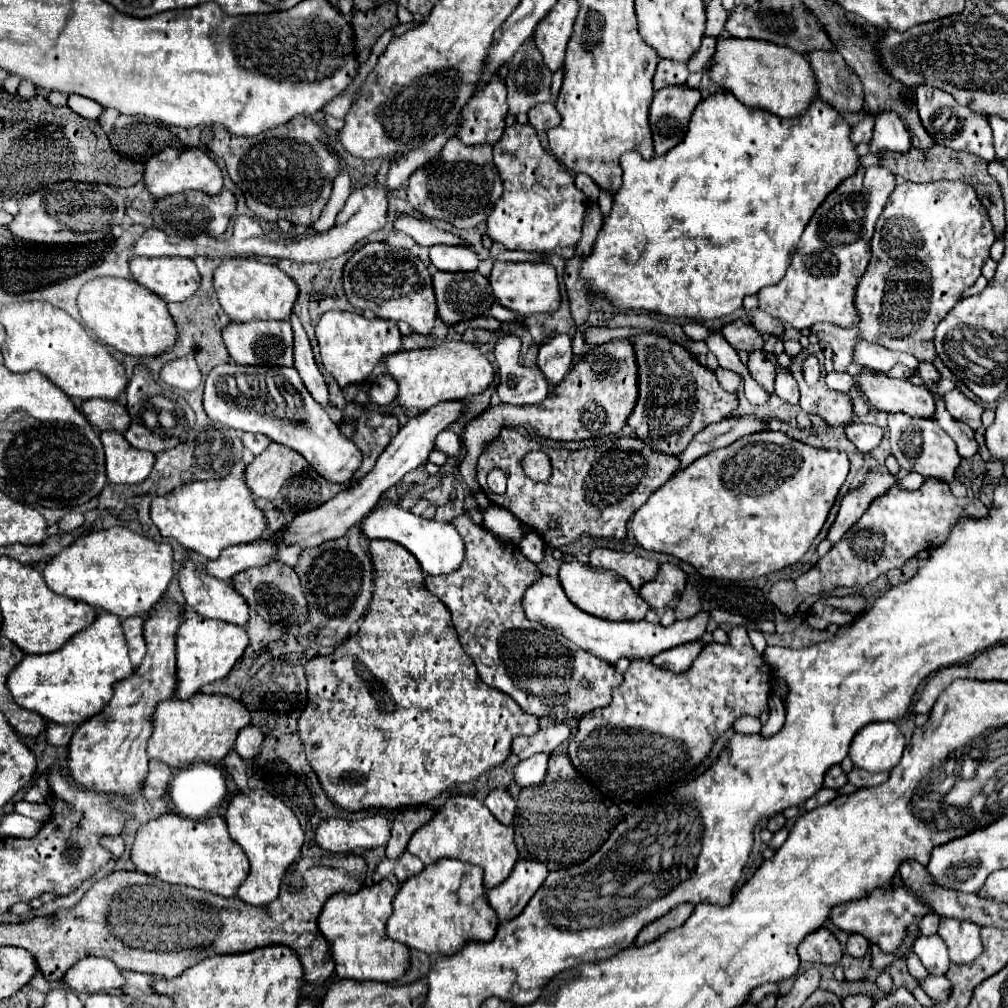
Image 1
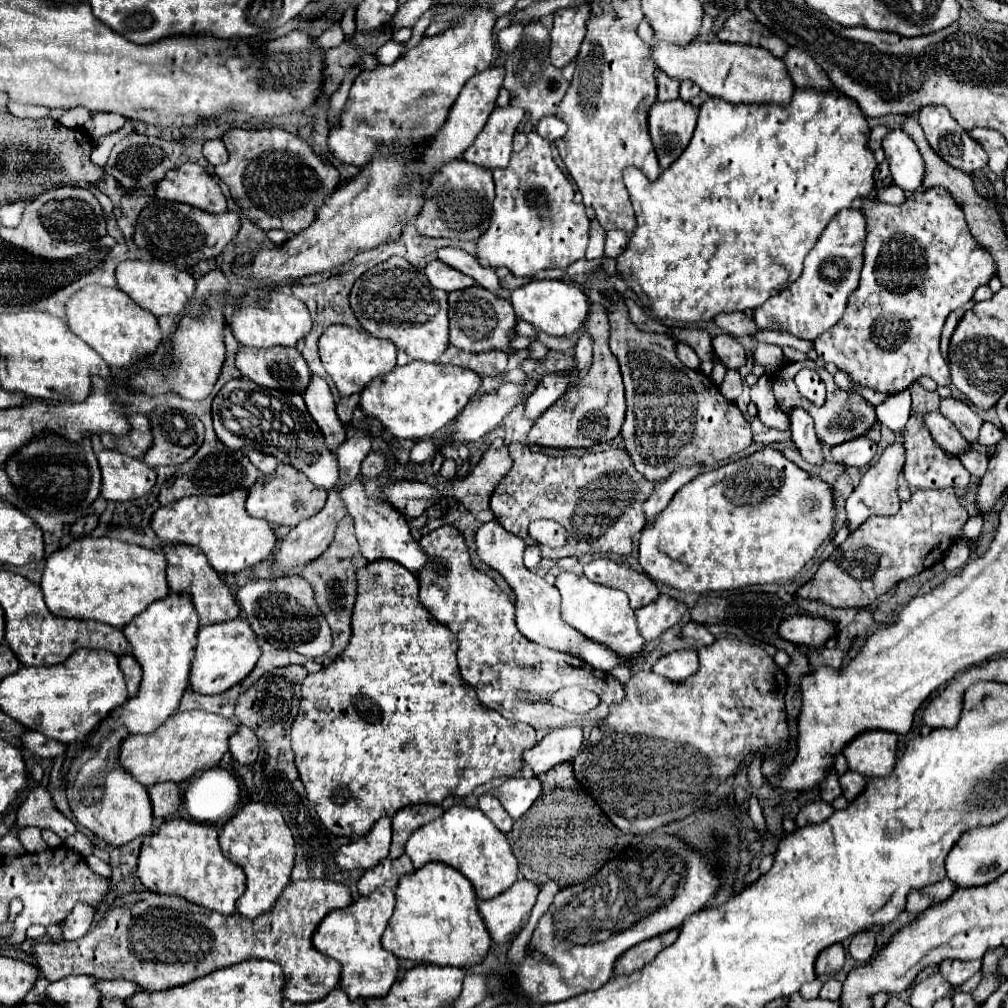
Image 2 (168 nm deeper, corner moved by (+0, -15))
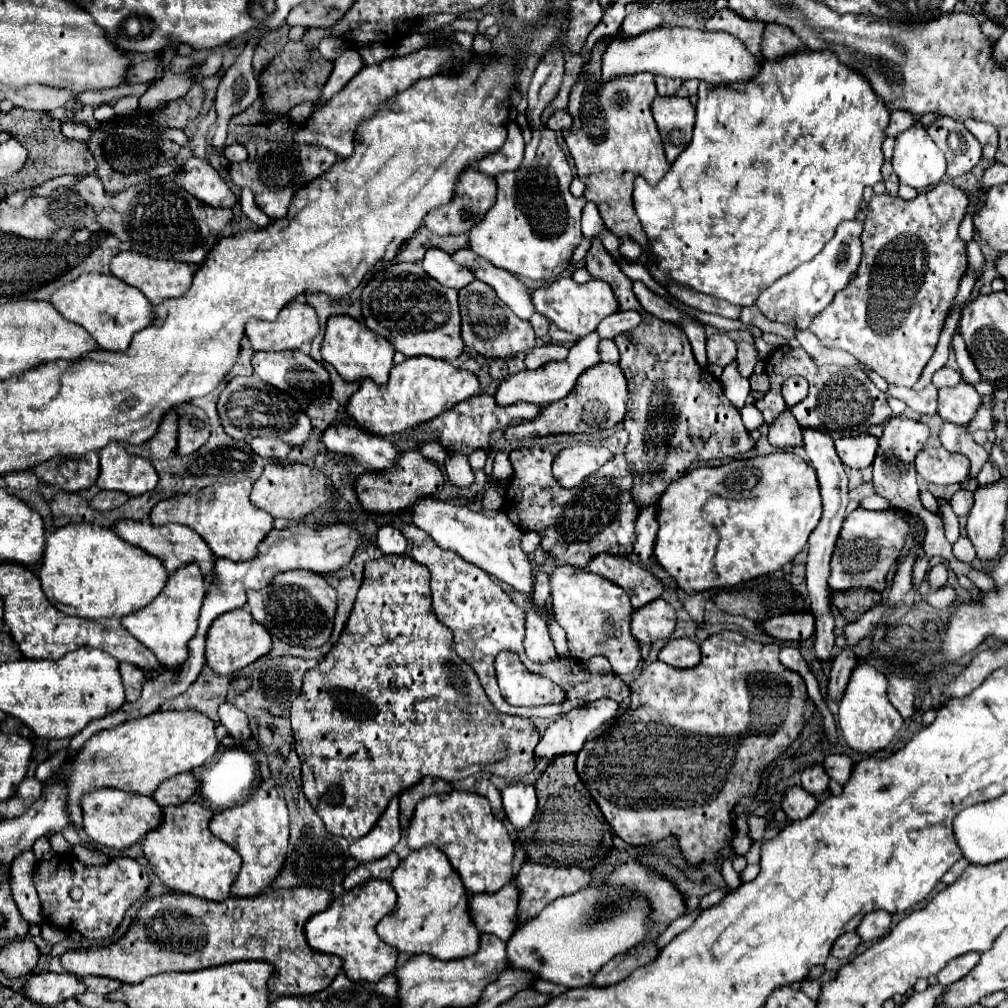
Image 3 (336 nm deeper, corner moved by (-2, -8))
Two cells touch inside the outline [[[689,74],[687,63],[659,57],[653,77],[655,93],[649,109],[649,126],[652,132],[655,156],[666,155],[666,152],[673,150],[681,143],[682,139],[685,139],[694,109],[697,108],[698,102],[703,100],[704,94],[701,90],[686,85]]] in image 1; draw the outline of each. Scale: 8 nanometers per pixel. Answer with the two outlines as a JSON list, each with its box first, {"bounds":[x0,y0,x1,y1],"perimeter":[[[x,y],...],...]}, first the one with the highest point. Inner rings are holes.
[{"bounds":[653,57,690,91],"perimeter":[[[659,57],[653,77],[654,91],[670,86],[686,84],[689,74],[690,71],[688,71],[687,63]]]},{"bounds":[649,84,703,156],"perimeter":[[[686,84],[655,91],[649,109],[655,156],[666,155],[685,139],[690,118],[703,95]]]}]

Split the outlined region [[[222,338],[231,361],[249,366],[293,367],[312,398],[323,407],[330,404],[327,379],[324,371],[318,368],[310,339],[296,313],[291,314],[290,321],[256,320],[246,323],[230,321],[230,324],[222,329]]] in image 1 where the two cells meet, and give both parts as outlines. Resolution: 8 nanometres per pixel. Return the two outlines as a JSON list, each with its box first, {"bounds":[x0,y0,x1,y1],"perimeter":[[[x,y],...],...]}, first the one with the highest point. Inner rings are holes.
[{"bounds":[290,313,330,407],"perimeter":[[[296,313],[291,314],[290,325],[292,326],[294,337],[293,348],[293,368],[297,370],[298,375],[302,379],[304,386],[312,395],[312,398],[325,407],[330,404],[329,389],[324,371],[318,368],[315,360],[310,339],[306,331],[300,323],[299,316]]]},{"bounds":[222,321,294,367],"perimeter":[[[289,321],[234,322],[222,329],[222,338],[231,361],[249,366],[293,367],[294,337]]]}]

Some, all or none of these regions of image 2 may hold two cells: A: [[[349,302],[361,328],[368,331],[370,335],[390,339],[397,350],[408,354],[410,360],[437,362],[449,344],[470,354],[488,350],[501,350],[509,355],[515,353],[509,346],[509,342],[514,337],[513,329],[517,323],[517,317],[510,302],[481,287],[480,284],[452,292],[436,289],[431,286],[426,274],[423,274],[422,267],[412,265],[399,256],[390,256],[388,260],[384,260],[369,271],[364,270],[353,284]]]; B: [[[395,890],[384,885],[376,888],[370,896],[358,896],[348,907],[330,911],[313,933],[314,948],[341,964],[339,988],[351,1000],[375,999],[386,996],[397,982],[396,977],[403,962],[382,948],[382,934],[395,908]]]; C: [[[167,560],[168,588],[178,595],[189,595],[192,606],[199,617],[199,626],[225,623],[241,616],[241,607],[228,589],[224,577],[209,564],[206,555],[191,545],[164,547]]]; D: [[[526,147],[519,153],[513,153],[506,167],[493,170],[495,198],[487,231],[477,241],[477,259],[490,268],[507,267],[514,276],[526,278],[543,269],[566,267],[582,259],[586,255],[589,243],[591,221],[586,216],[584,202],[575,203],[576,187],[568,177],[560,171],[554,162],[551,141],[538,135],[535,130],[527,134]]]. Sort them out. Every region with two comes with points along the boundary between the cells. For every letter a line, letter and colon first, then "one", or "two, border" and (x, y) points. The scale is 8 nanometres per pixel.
A: two, border (449, 292), (447, 295), (449, 343)
B: one
C: one
D: one

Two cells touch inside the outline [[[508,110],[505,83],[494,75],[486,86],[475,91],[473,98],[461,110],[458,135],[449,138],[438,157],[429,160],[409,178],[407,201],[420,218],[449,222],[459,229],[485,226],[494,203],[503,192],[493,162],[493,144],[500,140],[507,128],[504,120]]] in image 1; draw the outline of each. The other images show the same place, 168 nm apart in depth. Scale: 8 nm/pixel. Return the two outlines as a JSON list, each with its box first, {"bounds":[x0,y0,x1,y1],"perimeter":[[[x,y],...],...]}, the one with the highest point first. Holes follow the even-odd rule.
[{"bounds":[457,75,508,146],"perimeter":[[[494,75],[486,86],[475,91],[473,98],[461,110],[457,138],[466,146],[496,144],[507,128],[504,120],[508,110],[505,83]]]},{"bounds":[407,138,502,229],"perimeter":[[[449,138],[444,148],[409,178],[407,201],[420,218],[449,222],[459,229],[482,228],[502,195],[502,182],[493,162],[493,145],[466,146],[460,138]]]}]

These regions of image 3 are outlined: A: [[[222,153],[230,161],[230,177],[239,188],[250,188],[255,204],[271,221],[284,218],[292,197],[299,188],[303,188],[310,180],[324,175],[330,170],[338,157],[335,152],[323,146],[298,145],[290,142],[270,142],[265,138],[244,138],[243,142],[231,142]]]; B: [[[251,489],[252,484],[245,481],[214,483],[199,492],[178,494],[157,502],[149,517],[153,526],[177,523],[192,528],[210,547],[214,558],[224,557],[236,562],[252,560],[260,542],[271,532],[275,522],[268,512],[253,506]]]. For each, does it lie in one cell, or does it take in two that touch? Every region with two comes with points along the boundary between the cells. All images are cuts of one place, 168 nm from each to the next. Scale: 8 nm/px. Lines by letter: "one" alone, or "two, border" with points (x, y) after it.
A: two, border (243, 141), (248, 152), (247, 158), (244, 161), (231, 163)
B: one

